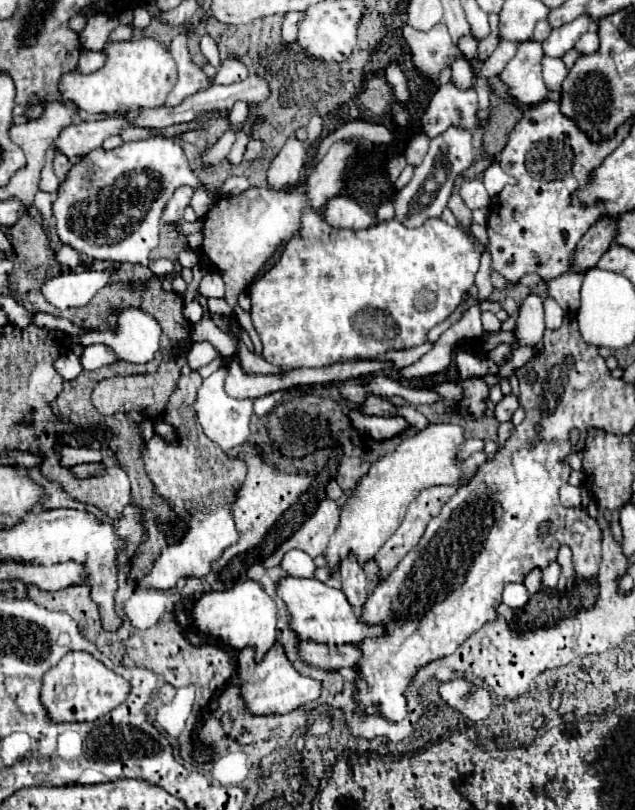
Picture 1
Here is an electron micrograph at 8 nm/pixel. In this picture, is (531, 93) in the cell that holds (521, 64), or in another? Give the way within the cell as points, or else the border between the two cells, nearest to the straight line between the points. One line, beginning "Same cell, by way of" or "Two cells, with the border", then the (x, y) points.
Same cell, by way of (519, 80)

